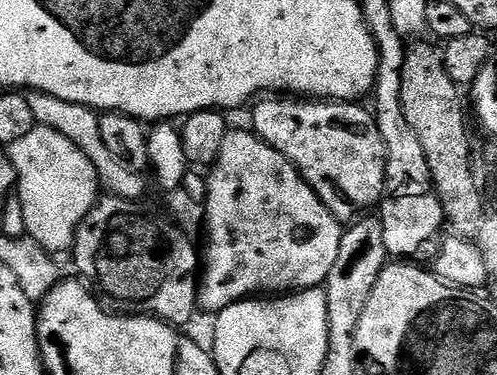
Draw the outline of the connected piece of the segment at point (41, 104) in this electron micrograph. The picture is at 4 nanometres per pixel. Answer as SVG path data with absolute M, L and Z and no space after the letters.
M30 91L26 95L26 100L28 106L34 111L35 124L56 129L56 133L64 133L64 137L68 137L68 141L72 141L78 146L84 153L84 157L88 157L88 161L92 161L98 174L99 184L109 194L114 195L117 199L138 201L143 198L141 195L146 191L146 179L144 177L146 175L122 163L109 152L100 135L99 112L95 111L93 107L65 103L43 91Z

